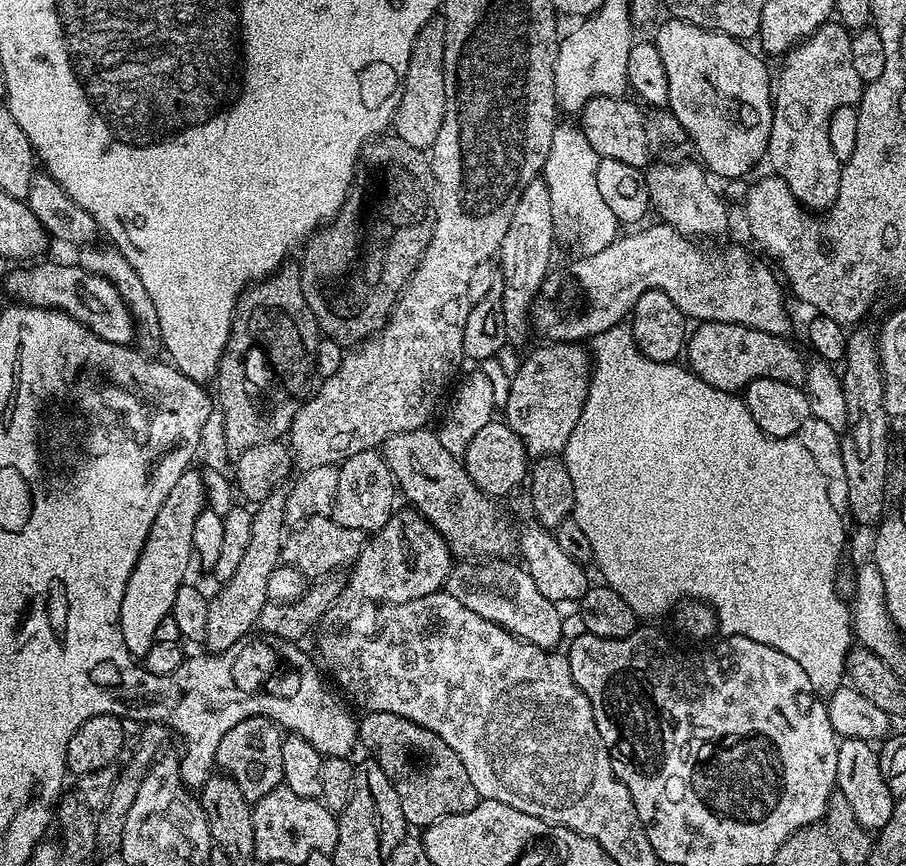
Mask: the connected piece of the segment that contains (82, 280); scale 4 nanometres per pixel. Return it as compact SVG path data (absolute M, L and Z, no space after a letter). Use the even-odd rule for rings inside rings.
M79 263L72 264L36 264L33 268L16 266L8 276L8 292L19 303L29 304L35 308L56 308L59 312L70 314L82 326L86 326L98 338L115 344L133 343L136 336L136 321L133 320L122 294L114 290L106 278L90 274Z

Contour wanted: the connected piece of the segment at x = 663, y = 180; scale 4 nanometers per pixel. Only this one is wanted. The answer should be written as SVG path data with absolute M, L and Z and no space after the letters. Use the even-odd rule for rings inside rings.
M676 160L673 164L649 163L642 179L648 188L648 202L653 213L657 212L663 223L676 228L689 238L720 236L728 228L728 208L720 196L708 185L710 176L699 163Z

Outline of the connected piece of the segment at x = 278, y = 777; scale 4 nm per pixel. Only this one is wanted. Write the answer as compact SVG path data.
M251 716L238 726L226 730L222 742L218 742L215 767L227 774L240 787L242 794L250 802L255 802L270 790L281 787L282 774L282 742L284 736L281 729L273 724L267 716Z

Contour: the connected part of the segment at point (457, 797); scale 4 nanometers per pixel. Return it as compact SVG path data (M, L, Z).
M364 712L358 720L358 740L361 745L373 748L374 758L386 770L386 778L398 790L398 802L402 802L402 814L405 825L412 824L417 830L423 830L429 824L438 822L447 816L462 814L466 810L474 810L482 797L478 790L474 790L474 782L470 782L470 774L466 774L466 766L462 766L462 758L438 738L426 726L418 726L418 722L410 722L410 718L402 718L398 714L386 714L385 712Z

